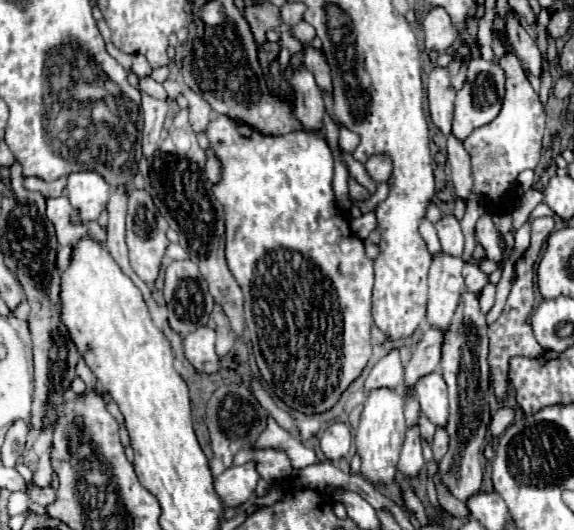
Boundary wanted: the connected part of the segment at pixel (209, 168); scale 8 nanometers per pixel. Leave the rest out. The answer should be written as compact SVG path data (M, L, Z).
M210 156L206 162L206 176L212 184L218 184L218 178L222 178L222 162L218 162L218 158Z

